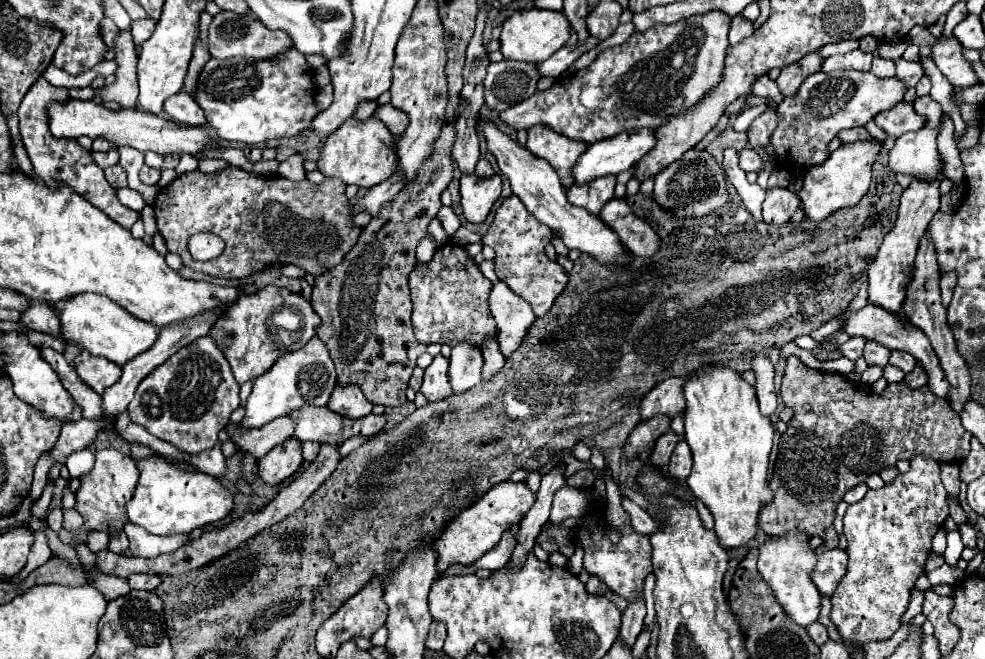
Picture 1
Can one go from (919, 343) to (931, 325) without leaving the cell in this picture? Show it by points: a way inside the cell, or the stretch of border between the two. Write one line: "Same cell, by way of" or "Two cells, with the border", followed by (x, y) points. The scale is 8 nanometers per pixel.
Two cells, with the border (910, 323), (920, 328), (929, 338), (930, 343), (933, 345), (933, 350), (939, 357), (946, 379), (949, 381), (950, 389)

